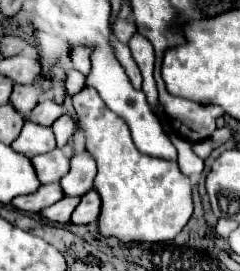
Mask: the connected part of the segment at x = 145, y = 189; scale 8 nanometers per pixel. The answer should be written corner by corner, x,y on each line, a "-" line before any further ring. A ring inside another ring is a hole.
83,88
73,98
75,120
85,134
85,150
95,156
97,176
93,190
101,196
99,234
125,244
173,242
193,214
191,182
179,172
177,162
167,162
139,152
131,140
129,126
111,112
93,88

